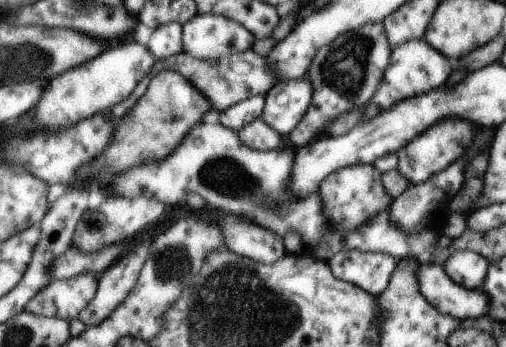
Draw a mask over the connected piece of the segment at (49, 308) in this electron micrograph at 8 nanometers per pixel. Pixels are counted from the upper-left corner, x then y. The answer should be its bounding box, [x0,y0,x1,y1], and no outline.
[25,273,99,319]

